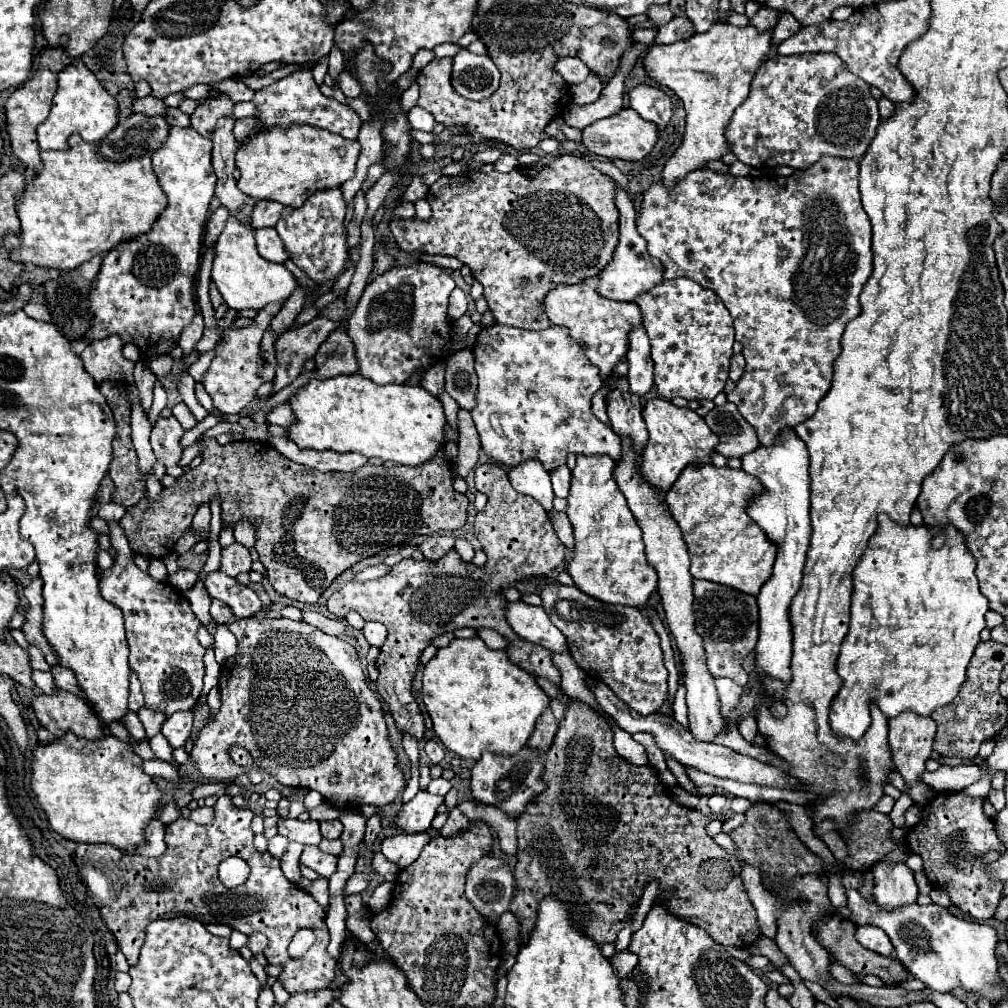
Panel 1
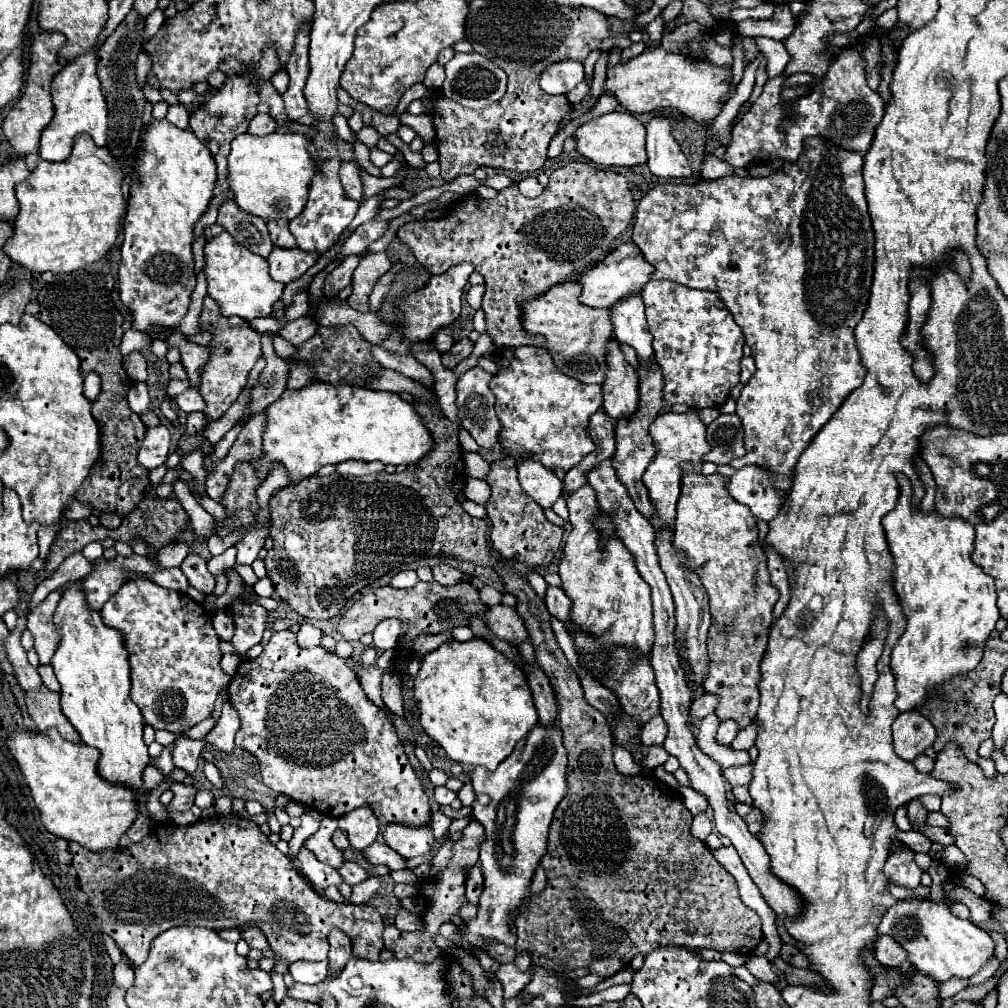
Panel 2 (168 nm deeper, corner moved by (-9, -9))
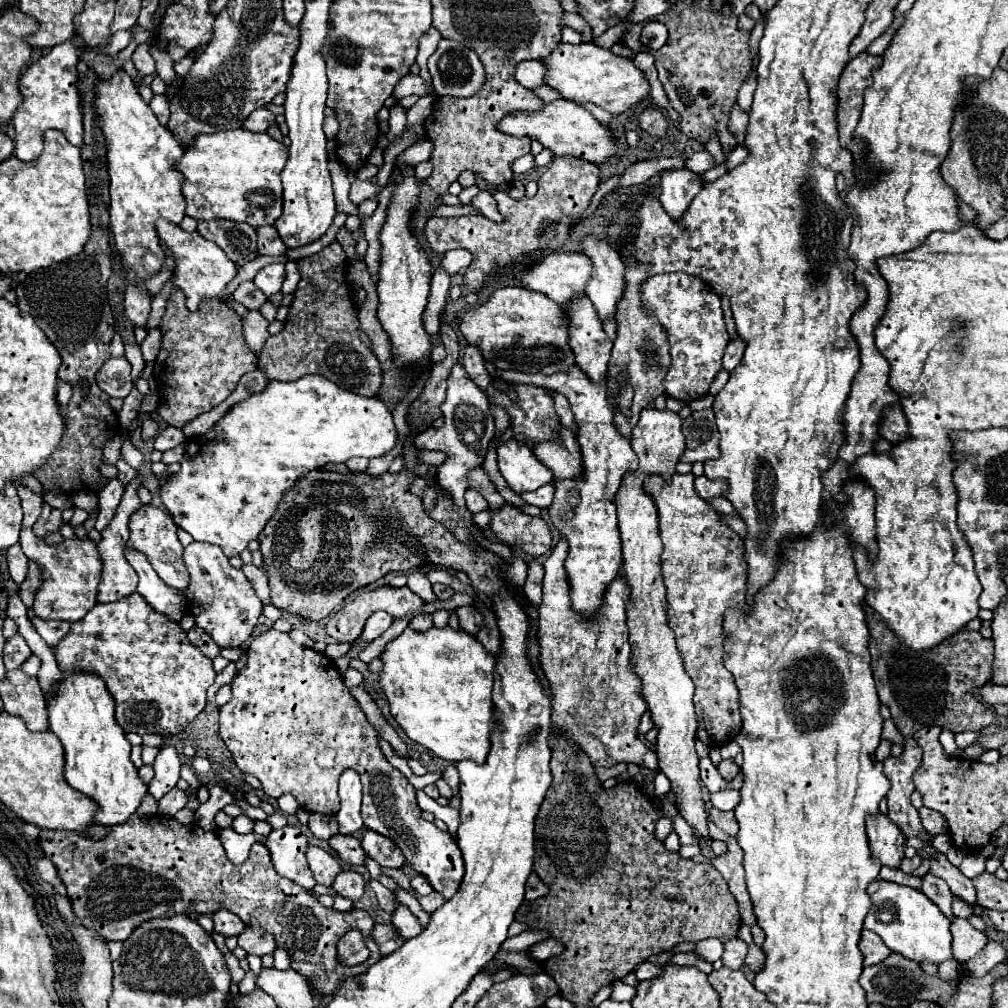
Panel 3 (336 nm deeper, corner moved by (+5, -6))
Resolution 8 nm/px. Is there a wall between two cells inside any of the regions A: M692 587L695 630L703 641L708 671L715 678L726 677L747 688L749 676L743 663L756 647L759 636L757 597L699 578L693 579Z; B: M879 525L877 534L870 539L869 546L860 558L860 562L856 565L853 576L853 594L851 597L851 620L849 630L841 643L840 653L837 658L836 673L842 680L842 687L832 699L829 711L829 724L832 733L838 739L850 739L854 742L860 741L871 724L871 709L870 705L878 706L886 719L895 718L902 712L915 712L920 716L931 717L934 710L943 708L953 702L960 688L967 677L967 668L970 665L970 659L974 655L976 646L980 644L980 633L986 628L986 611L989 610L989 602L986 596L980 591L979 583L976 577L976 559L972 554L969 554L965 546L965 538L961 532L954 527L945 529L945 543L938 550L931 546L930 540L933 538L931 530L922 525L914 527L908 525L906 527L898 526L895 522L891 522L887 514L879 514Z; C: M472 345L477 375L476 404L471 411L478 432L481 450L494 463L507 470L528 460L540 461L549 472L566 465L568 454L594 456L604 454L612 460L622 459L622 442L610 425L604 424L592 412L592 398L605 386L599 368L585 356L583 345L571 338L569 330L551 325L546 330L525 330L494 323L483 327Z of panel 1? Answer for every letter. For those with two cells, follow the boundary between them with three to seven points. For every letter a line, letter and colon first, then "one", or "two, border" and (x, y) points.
A: one
B: one
C: one

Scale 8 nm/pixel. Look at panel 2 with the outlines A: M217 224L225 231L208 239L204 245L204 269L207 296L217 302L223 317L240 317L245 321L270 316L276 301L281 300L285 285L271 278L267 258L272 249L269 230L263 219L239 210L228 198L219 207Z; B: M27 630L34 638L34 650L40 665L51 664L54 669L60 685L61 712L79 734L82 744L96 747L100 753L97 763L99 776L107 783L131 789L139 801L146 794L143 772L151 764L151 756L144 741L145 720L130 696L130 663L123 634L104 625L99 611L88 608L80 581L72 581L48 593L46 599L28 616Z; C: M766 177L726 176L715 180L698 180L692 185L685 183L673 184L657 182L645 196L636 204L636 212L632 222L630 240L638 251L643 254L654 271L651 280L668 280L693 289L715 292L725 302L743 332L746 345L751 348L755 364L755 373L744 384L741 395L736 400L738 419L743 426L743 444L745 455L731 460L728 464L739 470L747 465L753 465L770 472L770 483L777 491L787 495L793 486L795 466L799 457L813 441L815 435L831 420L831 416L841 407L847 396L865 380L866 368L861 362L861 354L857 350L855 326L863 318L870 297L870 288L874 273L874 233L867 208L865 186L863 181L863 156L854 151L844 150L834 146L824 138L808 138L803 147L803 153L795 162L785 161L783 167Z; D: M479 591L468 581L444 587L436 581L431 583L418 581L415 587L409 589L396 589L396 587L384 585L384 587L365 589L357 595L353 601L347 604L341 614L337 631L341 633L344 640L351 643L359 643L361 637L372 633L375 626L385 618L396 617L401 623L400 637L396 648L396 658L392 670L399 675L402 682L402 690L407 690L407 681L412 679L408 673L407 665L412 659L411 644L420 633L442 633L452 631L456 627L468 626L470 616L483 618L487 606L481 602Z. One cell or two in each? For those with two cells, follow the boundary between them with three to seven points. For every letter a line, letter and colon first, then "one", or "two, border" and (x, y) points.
A: two, border (225, 231), (248, 250), (260, 255), (265, 260)
B: two, border (62, 588), (62, 595), (53, 616), (59, 631), (59, 641), (51, 655), (51, 663)
C: one
D: one

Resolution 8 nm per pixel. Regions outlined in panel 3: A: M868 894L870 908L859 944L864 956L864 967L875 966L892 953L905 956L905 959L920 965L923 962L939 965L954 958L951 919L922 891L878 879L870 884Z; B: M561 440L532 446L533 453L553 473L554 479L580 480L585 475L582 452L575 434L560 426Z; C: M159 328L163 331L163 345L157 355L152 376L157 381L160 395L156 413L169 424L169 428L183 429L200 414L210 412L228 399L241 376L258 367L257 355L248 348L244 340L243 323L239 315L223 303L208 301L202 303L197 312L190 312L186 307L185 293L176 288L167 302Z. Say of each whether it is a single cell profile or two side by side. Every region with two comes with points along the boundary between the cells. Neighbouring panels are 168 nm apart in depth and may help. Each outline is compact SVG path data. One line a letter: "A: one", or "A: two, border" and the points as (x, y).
A: two, border (864, 929), (873, 931), (891, 953)
B: one
C: one

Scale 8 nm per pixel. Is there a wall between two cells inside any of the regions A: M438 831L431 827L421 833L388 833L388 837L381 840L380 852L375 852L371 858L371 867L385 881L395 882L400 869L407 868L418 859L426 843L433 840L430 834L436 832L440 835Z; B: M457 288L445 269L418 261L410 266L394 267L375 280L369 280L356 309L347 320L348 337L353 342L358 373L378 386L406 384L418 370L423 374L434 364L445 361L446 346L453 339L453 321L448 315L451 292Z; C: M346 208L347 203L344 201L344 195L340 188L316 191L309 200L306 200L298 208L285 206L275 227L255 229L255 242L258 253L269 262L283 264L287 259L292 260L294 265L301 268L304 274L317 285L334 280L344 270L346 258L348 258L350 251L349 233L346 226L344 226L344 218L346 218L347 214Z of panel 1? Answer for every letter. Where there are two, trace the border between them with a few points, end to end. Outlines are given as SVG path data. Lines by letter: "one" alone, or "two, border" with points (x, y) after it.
A: two, border (380, 852), (390, 860), (400, 868)
B: one
C: two, border (275, 227), (275, 232), (289, 258)

